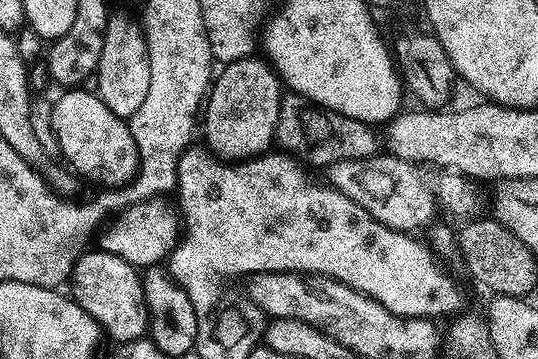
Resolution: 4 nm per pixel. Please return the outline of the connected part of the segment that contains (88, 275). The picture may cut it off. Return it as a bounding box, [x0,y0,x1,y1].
[68,248,146,343]

